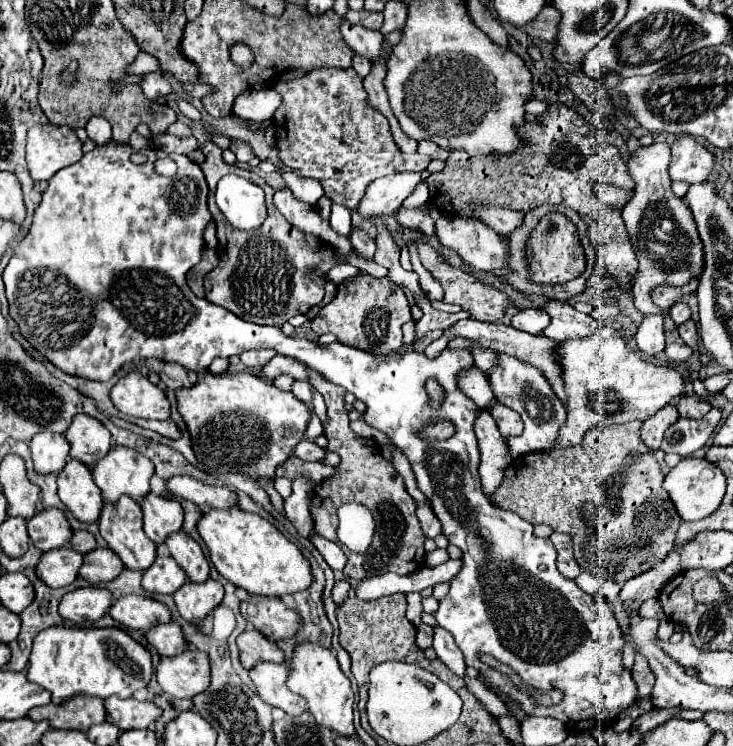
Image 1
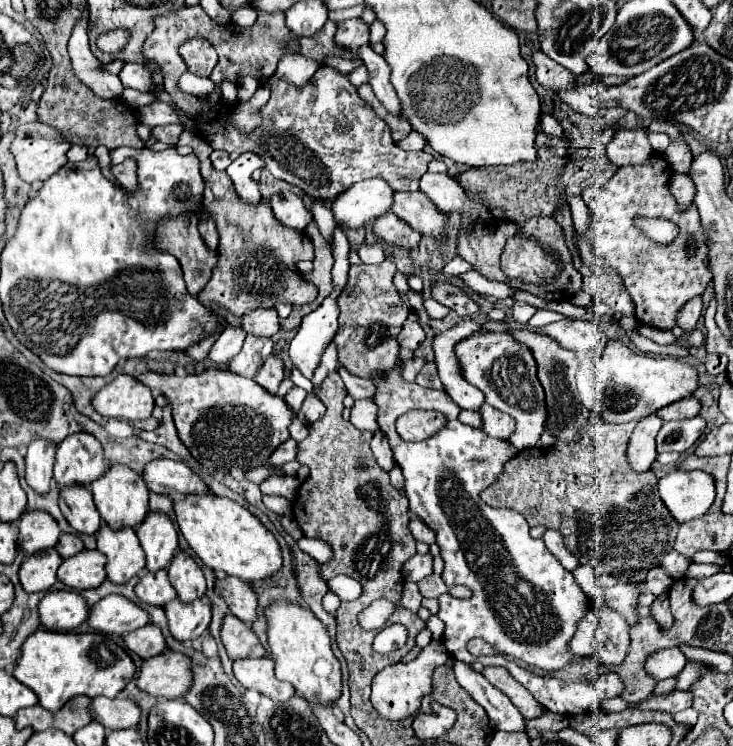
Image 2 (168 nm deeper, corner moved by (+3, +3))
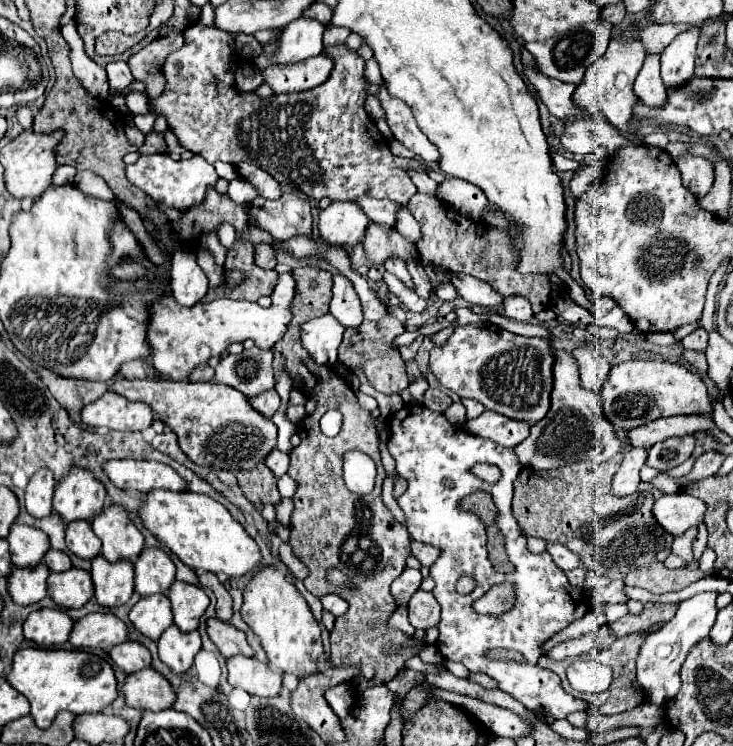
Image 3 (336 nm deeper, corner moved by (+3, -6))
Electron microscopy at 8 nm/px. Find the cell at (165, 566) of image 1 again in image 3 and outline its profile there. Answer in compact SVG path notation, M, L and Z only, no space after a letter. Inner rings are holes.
M166 595L142 597L130 611L130 623L144 637L158 641L158 637L172 625L172 609Z

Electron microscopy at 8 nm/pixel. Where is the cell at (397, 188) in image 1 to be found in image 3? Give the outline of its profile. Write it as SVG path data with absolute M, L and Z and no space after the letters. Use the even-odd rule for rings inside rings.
M332 201L318 215L318 231L328 245L352 247L362 241L368 225L370 219L352 201Z

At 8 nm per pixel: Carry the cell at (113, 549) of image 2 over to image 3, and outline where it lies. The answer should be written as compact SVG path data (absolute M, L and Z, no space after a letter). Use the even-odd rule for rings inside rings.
M102 555L92 561L94 601L102 607L118 607L134 593L134 567L130 561L108 563Z

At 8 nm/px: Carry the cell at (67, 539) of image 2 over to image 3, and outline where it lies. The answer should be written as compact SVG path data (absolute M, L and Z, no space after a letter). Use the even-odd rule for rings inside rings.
M50 549L46 555L44 555L44 563L50 571L54 573L60 573L60 571L66 571L72 567L70 563L70 557L64 553L64 551L56 551L56 549Z

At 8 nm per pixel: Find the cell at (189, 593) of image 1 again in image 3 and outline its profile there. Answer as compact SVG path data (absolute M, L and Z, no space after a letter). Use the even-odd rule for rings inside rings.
M176 625L168 627L158 639L158 655L164 665L168 665L176 675L184 675L194 661L194 655L200 651L200 633L190 631L182 633Z

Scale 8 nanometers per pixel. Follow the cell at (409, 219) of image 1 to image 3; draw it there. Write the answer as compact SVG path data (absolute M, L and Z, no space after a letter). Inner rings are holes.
M370 223L370 229L366 229L362 245L364 245L366 257L370 263L384 263L392 255L396 255L404 261L418 259L416 245L412 241L404 239L394 227Z

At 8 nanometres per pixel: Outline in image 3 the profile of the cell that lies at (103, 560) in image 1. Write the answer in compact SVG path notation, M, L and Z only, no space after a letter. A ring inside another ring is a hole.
M68 569L64 573L50 573L48 597L66 609L80 609L94 595L92 577L82 569Z

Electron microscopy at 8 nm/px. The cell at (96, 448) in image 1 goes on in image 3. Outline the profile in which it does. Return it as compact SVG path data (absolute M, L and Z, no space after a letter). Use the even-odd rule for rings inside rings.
M72 469L54 491L54 513L58 513L64 523L92 521L96 515L102 513L102 509L106 507L106 501L108 501L106 489L92 473L84 469Z

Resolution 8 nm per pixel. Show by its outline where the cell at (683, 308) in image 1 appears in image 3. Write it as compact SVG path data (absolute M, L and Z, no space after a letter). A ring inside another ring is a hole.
M698 329L698 331L690 333L688 337L684 337L682 343L684 343L686 349L694 349L694 351L702 351L704 353L706 345L708 345L708 333L706 333L706 329Z

